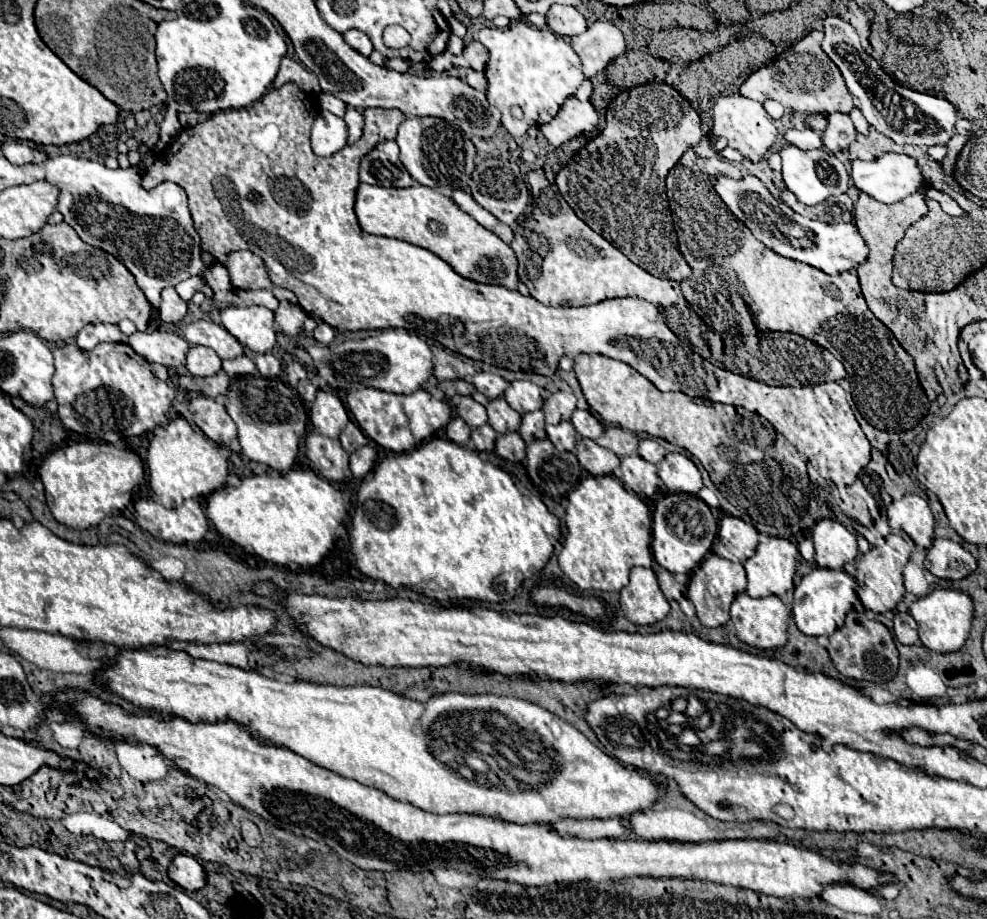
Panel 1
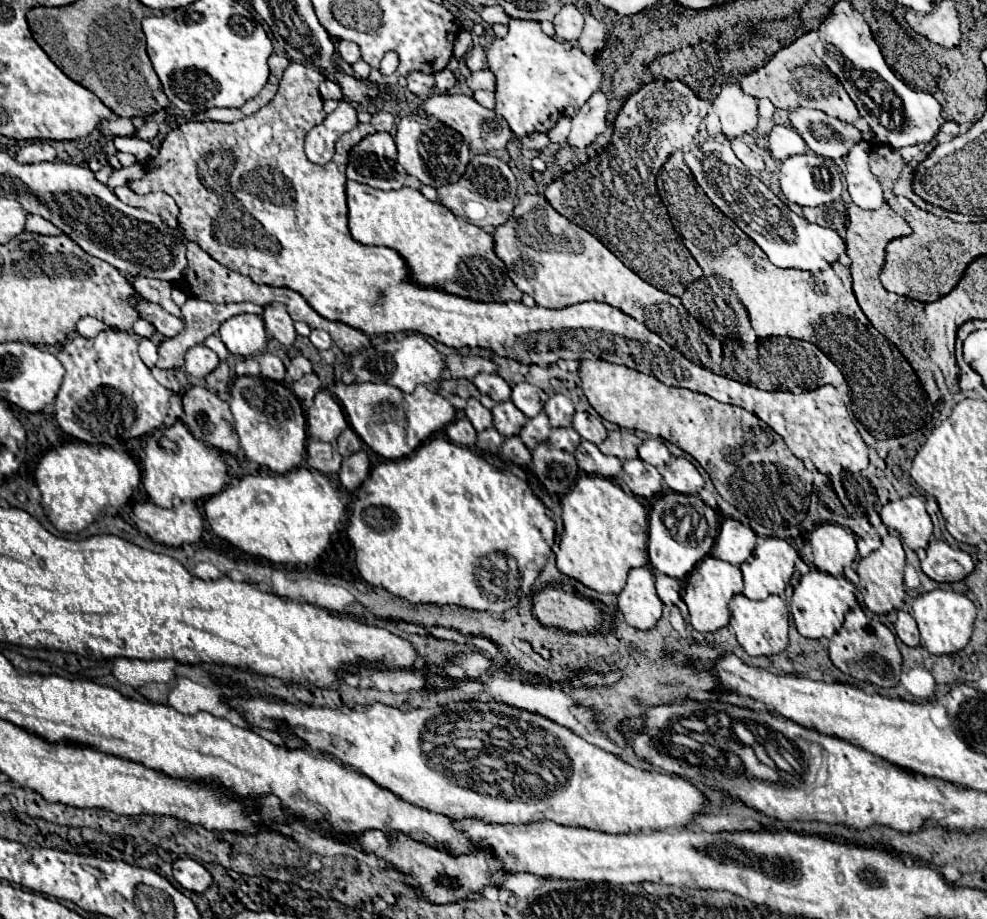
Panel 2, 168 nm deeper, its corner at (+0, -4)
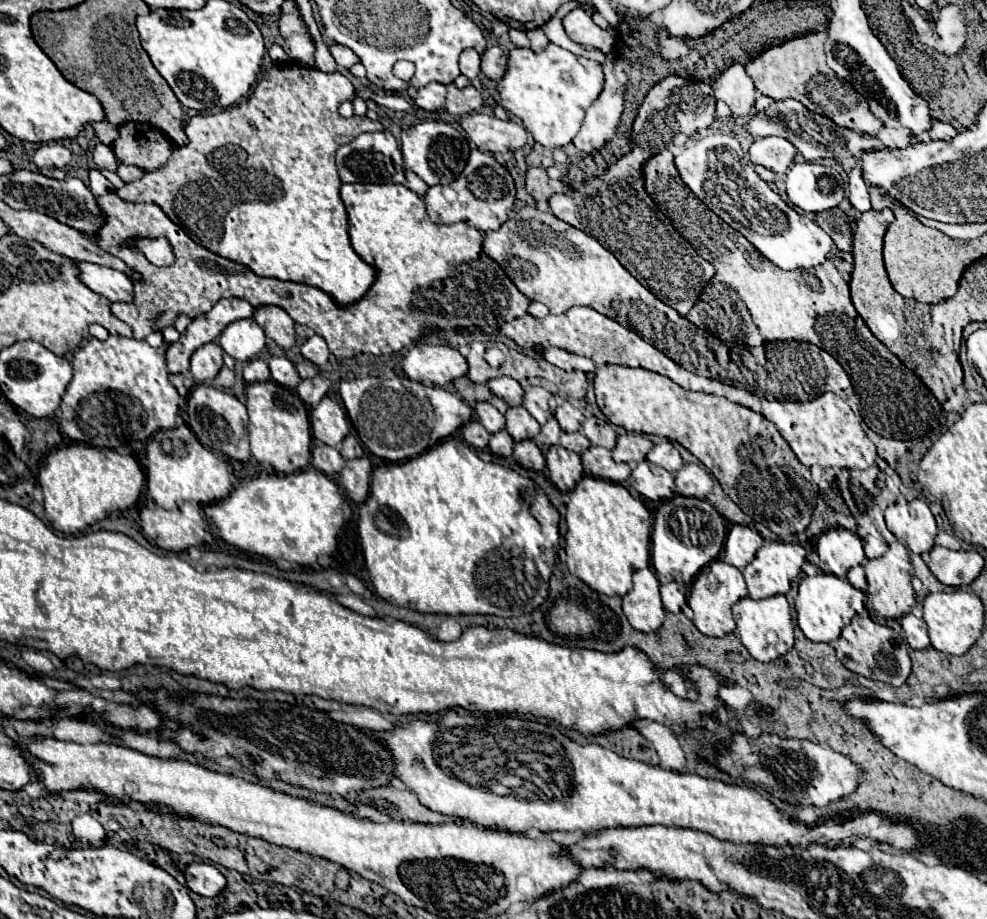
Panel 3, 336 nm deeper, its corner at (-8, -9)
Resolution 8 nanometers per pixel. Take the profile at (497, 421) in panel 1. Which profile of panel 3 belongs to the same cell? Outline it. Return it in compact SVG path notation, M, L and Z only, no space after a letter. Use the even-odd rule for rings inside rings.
M523 406L509 408L505 418L507 418L507 432L511 434L511 438L515 442L535 438L539 434L539 430L541 430L541 426L537 428L537 420Z

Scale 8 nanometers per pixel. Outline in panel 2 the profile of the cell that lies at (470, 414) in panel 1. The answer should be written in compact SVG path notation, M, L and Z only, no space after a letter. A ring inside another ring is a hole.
M467 399L467 407L465 407L465 415L467 419L473 423L473 427L477 431L485 431L493 425L493 417L491 417L491 411L485 409L479 399Z

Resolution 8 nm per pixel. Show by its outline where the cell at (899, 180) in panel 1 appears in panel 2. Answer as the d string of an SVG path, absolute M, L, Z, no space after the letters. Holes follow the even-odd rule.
M857 143L847 155L847 191L851 201L863 209L879 209L883 205L883 191L875 175L869 171L869 143Z

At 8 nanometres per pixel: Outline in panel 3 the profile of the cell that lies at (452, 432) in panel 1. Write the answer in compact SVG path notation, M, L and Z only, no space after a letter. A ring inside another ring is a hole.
M477 420L467 422L467 424L461 428L461 434L463 434L463 440L465 440L469 446L479 448L479 450L485 450L485 448L487 448L489 432L487 432Z

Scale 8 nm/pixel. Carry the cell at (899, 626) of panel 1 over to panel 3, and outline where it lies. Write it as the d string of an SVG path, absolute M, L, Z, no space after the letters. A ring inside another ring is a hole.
M907 614L901 618L901 628L905 630L905 640L913 650L923 650L929 646L927 624L923 618L915 618L913 614Z

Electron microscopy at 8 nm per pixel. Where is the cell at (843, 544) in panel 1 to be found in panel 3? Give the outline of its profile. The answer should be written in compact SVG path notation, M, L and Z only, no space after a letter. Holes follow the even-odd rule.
M829 528L823 532L817 542L817 554L819 568L825 574L835 574L839 578L865 560L861 538L845 528Z

